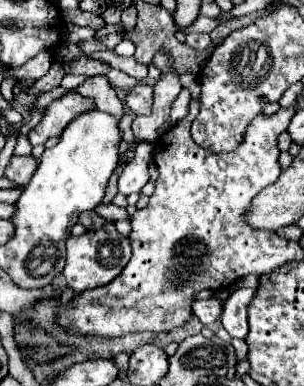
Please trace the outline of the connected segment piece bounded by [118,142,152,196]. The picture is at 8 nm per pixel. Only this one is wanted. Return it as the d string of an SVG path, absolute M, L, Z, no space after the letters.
M142 142L136 148L136 156L124 166L118 178L118 190L128 196L132 192L140 192L142 186L148 182L148 164L152 160L152 146Z

